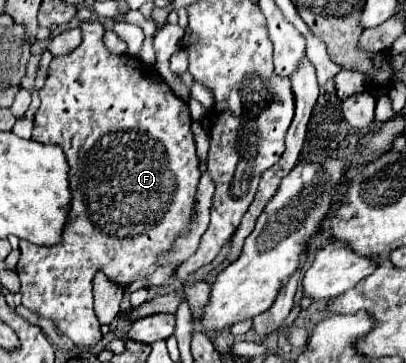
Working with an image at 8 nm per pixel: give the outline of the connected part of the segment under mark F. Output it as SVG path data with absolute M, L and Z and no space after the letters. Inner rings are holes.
M87 21L81 23L81 31L83 31L83 43L71 51L69 55L63 57L55 57L51 61L49 67L49 77L43 85L43 89L39 91L41 95L41 107L35 113L35 125L33 125L33 139L35 141L43 141L43 143L55 143L61 145L65 155L69 155L71 159L71 171L69 171L69 183L71 183L71 193L73 193L73 201L71 201L71 215L67 219L67 227L63 229L63 241L55 247L35 247L33 243L21 243L21 257L17 263L17 273L19 273L19 281L21 281L21 289L19 293L23 295L23 305L27 309L31 309L33 313L51 319L55 323L55 327L65 333L67 337L73 339L75 345L79 347L93 347L99 339L101 339L101 327L97 321L97 315L93 311L93 295L91 295L91 279L95 275L95 271L103 271L109 273L109 281L117 283L119 287L127 287L135 281L147 281L145 289L149 287L157 287L157 285L165 285L167 279L171 275L175 275L177 267L175 263L165 263L161 265L159 259L167 253L173 251L177 237L189 229L189 225L193 223L193 213L195 213L195 191L199 185L199 177L201 177L201 169L199 169L199 157L195 155L195 141L193 141L193 133L189 129L191 125L191 115L189 115L189 107L183 99L179 99L169 85L163 81L163 77L155 71L155 67L143 63L141 59L131 59L129 55L115 55L109 53L103 45L103 25L97 21Z

